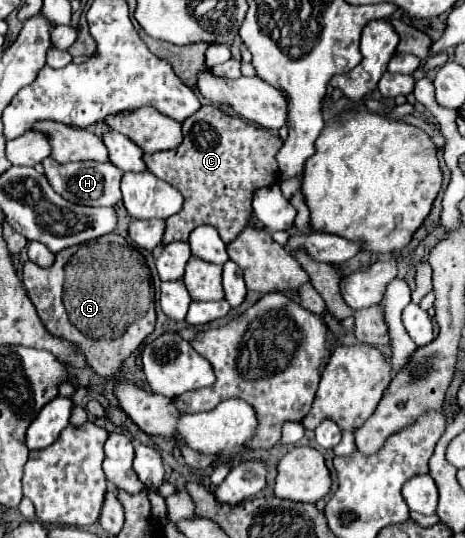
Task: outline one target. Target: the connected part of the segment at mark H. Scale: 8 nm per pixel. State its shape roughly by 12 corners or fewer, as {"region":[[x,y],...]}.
{"region":[[43,160],[65,200],[115,206],[123,176],[111,162]]}

